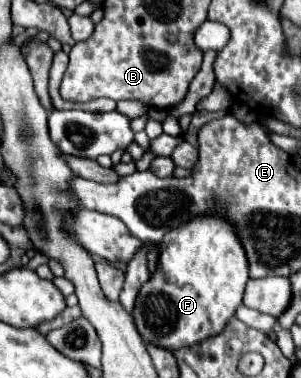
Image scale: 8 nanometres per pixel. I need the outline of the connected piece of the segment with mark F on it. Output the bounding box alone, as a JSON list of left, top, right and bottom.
[133,215,249,349]

